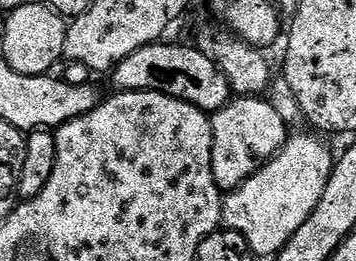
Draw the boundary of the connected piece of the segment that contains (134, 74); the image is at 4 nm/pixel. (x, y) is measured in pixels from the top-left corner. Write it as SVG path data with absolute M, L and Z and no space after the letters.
M164 42L149 43L148 46L138 49L130 57L123 59L118 66L112 68L110 78L112 78L113 85L116 86L115 90L117 92L157 91L163 95L186 101L205 113L215 113L223 109L233 98L232 86L227 80L226 73L222 73L222 69L218 69L218 65L214 65L214 61L210 61L210 57L206 57L206 53L202 53L199 47L195 45L175 47L172 43Z

